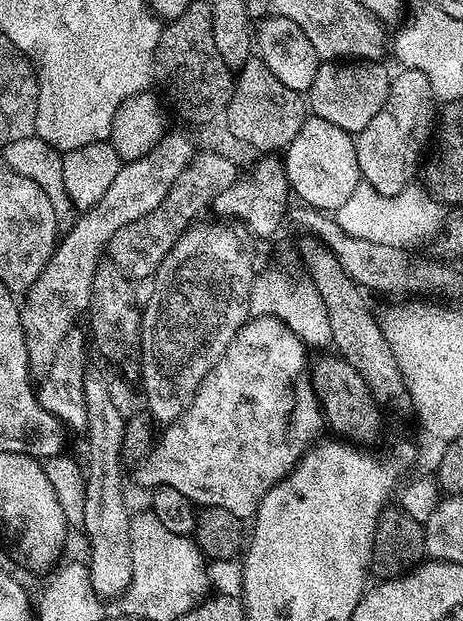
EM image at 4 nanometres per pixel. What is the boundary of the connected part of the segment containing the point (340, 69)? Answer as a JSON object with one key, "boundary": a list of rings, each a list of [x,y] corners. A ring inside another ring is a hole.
{"boundary":[[[379,61],[320,62],[309,92],[310,114],[352,133],[364,131],[369,121],[381,113],[381,105],[385,105],[385,97],[389,93],[393,75],[383,65]]]}

